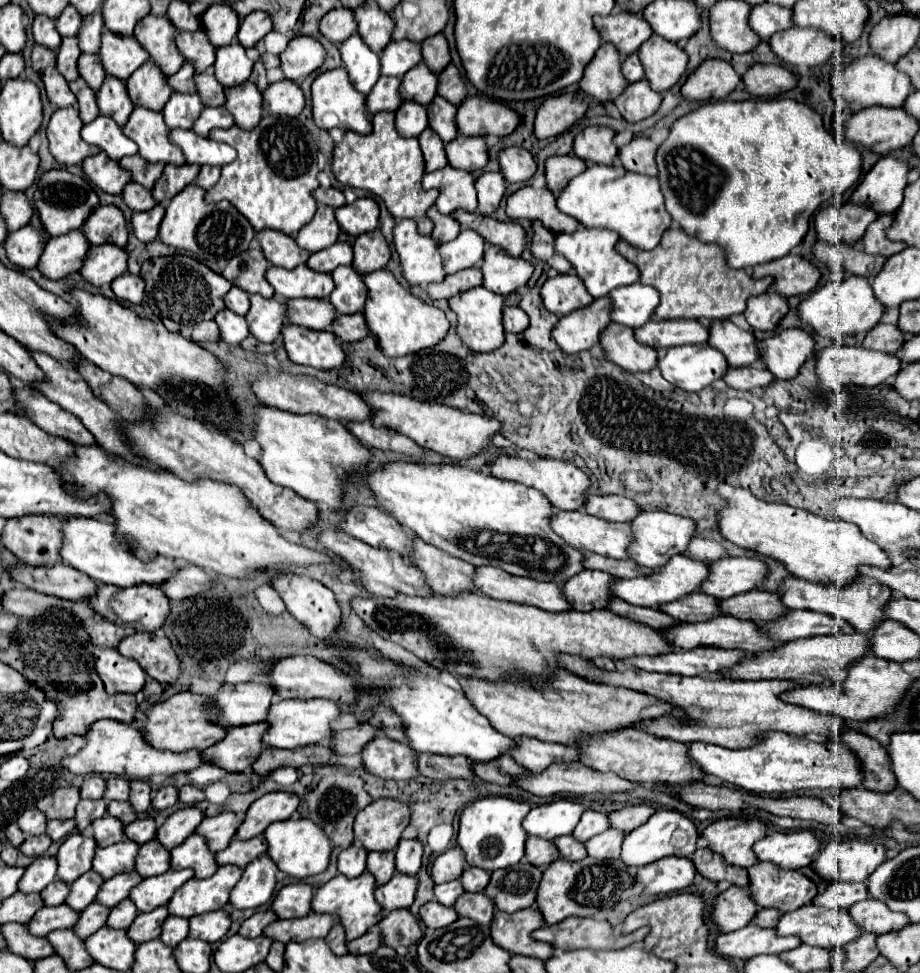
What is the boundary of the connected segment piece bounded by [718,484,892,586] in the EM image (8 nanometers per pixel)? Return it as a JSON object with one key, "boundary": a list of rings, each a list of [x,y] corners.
{"boundary":[[[728,484],[718,486],[718,496],[724,498],[724,508],[718,512],[718,532],[732,544],[782,562],[790,574],[822,584],[844,586],[850,584],[860,564],[890,566],[888,556],[878,544],[860,536],[856,524],[822,518],[808,510],[798,510],[786,504],[770,504],[756,498],[750,490],[734,488]]]}

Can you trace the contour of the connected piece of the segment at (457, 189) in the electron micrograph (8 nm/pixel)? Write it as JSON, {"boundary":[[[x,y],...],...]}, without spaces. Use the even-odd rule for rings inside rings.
{"boundary":[[[446,166],[436,172],[428,172],[422,178],[422,186],[440,190],[440,196],[436,200],[436,208],[442,214],[452,214],[456,208],[464,208],[468,212],[474,212],[478,206],[474,176],[464,170],[456,170],[452,166]]]}

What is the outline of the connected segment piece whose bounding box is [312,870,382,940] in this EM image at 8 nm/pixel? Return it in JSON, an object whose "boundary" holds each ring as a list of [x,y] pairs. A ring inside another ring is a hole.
{"boundary":[[[366,870],[362,872],[358,878],[346,878],[342,874],[334,876],[330,882],[326,882],[324,886],[320,886],[314,894],[314,904],[312,910],[314,912],[334,912],[338,914],[340,922],[344,922],[344,930],[348,940],[358,938],[360,934],[366,934],[368,928],[372,928],[374,924],[378,924],[382,920],[382,906],[376,902],[374,898],[374,890],[376,890],[376,880],[372,878],[372,874]]]}

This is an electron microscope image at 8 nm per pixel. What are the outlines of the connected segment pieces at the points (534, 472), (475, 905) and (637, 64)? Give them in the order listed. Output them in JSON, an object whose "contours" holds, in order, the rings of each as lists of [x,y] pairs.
{"contours":[[[[500,454],[498,458],[494,458],[488,464],[488,470],[492,476],[496,478],[506,478],[506,480],[516,480],[520,484],[532,486],[538,492],[542,492],[550,504],[558,510],[580,510],[584,504],[584,496],[586,496],[586,488],[590,486],[588,476],[574,466],[568,460],[556,460],[556,458],[548,458],[548,456],[540,456],[538,460],[530,462],[522,456],[508,456],[508,454]]],[[[464,892],[464,896],[460,896],[460,900],[456,900],[454,910],[458,912],[458,916],[468,916],[468,918],[476,920],[478,924],[488,924],[488,922],[492,922],[494,904],[484,892],[478,892],[478,894]]],[[[630,54],[630,56],[624,58],[624,62],[622,62],[622,74],[624,74],[624,78],[628,82],[638,82],[638,80],[644,78],[644,66],[642,66],[638,54]]]]}

